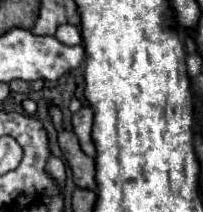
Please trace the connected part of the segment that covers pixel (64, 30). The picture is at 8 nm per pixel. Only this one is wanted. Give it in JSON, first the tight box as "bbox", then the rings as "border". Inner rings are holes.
{"bbox":[55,25,83,45],"border":[[[61,25],[57,29],[57,35],[55,35],[63,45],[81,45],[83,39],[81,39],[81,33],[77,27],[73,25]]]}

